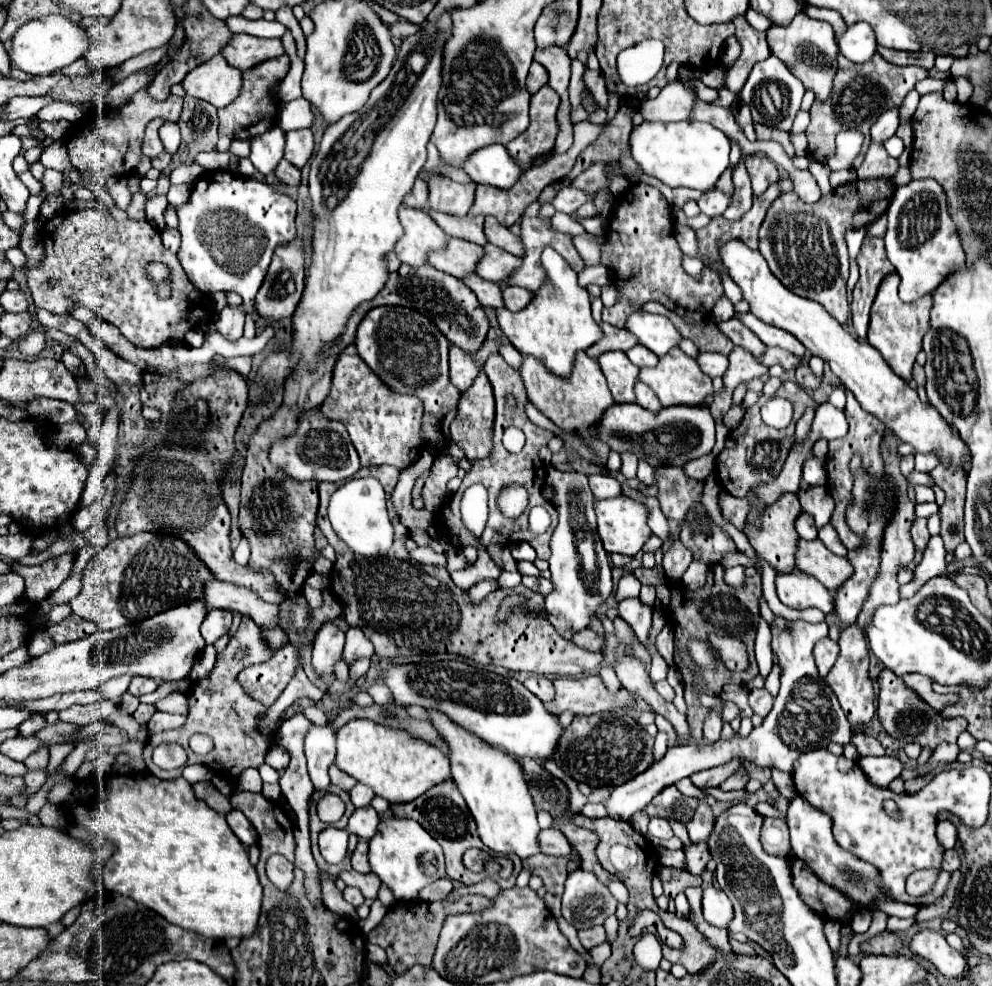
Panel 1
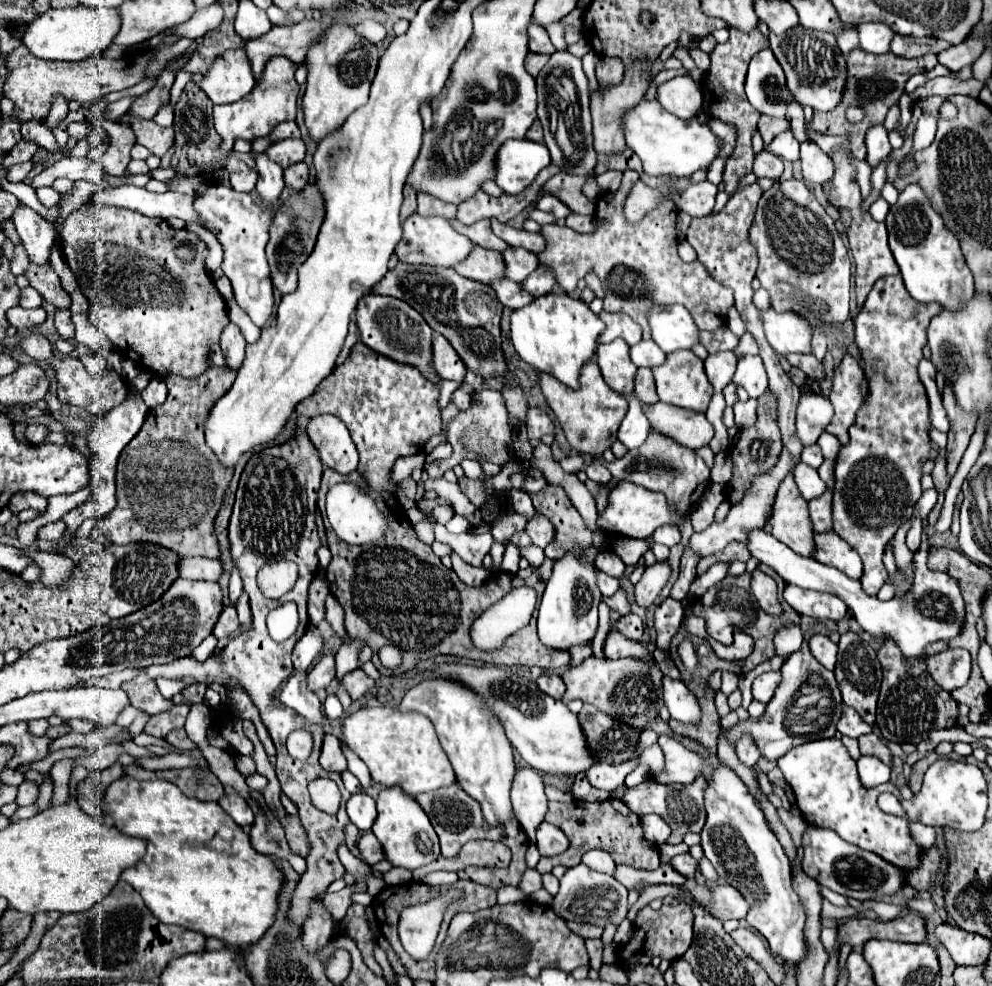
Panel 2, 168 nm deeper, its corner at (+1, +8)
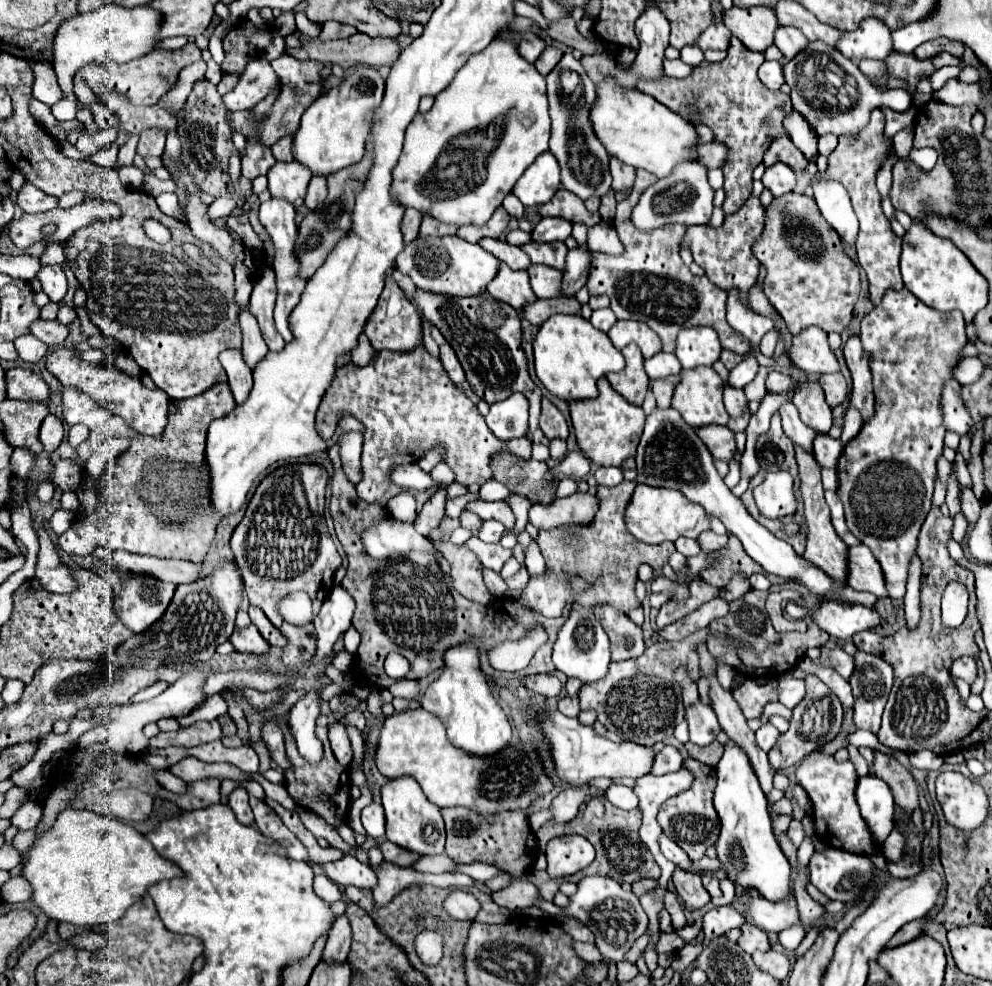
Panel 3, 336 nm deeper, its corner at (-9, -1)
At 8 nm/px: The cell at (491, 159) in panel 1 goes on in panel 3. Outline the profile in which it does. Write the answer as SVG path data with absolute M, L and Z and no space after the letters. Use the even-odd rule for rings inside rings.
M543 152L517 180L513 194L525 206L533 206L533 204L539 206L549 202L559 188L561 188L559 164L551 152Z

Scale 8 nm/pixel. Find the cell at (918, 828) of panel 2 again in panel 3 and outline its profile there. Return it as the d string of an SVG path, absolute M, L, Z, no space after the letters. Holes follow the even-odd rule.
M893 830L887 840L883 842L883 854L887 860L899 860L899 856L905 854L905 836L897 830Z

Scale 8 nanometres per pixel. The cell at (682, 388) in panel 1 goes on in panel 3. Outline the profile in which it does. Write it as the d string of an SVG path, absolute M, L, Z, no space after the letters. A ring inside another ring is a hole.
M711 366L681 370L671 406L693 428L707 424L727 424L729 414L723 406L725 382Z

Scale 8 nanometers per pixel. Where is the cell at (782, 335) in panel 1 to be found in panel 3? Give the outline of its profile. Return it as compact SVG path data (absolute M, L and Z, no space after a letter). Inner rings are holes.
M805 328L805 332L793 336L789 358L809 376L839 372L837 358L831 352L827 344L827 334L821 328Z

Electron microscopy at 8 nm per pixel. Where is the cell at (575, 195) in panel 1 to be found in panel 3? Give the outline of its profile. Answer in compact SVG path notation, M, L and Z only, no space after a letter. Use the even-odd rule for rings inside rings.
M545 216L537 226L535 230L531 232L533 234L533 240L535 242L555 242L555 240L565 240L567 236L571 236L571 222L569 220L561 220L557 216Z

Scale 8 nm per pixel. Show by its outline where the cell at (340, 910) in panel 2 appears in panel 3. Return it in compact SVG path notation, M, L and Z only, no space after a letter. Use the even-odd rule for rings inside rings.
M341 914L333 922L333 928L329 932L327 946L323 950L323 958L325 960L333 960L333 962L345 962L347 960L347 954L349 954L349 946L351 946L349 918L345 914Z

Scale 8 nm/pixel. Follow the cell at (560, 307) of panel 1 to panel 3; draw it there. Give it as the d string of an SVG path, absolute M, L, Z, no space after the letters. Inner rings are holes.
M579 314L549 316L549 320L545 320L545 324L539 326L539 332L533 340L533 354L535 354L535 372L541 384L551 394L555 394L565 402L595 398L597 380L601 376L607 376L609 372L625 368L623 354L613 346L609 336L593 328L593 324Z

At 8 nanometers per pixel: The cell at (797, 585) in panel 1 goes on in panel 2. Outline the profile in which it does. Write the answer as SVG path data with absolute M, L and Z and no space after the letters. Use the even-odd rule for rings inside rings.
M785 587L783 599L805 617L811 617L815 621L841 621L847 615L847 605L827 593L819 591L803 591L799 587Z

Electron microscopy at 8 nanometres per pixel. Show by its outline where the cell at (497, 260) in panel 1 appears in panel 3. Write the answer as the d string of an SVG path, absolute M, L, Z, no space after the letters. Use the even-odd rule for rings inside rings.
M531 264L527 272L531 278L531 288L537 298L553 298L561 294L561 270L553 270L541 264Z

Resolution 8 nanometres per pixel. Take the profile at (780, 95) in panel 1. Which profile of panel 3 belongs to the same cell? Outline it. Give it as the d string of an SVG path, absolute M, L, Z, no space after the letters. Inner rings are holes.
M765 60L759 68L759 80L769 88L769 90L779 90L785 80L783 80L783 70L779 62L769 62Z

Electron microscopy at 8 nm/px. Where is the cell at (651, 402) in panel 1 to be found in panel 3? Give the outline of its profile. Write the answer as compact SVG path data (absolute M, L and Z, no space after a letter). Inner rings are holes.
M679 376L659 378L659 380L651 382L651 392L657 400L657 408L669 408L671 406L671 396L673 396L677 382L679 382Z

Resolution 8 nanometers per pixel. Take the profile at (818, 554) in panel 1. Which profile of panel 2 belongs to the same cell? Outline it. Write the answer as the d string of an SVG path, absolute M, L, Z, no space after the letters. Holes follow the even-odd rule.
M815 533L815 559L823 565L831 565L839 571L843 571L851 579L861 579L863 575L863 563L859 553L837 533Z

